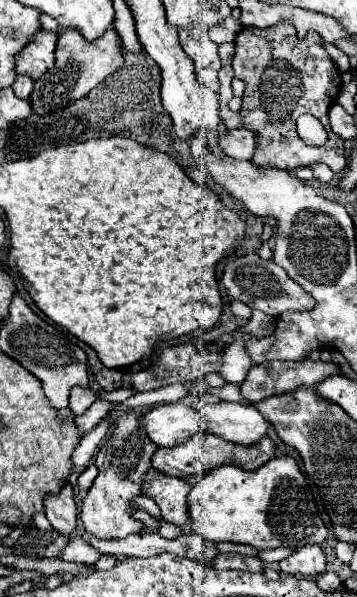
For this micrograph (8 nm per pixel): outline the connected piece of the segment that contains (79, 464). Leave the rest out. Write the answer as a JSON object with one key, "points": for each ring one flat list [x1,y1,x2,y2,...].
{"points":[[109,417,101,419,99,425,95,425,95,429,91,429,87,435,81,437,79,447,77,447,75,453,73,453,73,471,75,471,75,473,79,473,79,471,83,471,83,469,87,467,89,459,93,457,97,445,99,445,101,439,107,435,107,431,109,431]]}

